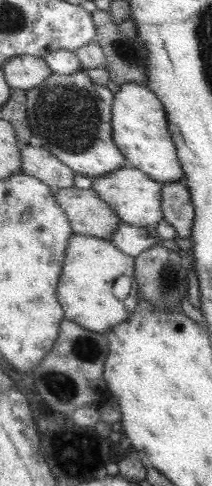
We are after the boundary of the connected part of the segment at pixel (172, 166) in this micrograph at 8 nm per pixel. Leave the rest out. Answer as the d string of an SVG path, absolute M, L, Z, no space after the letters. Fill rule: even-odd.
M135 83L123 84L115 93L114 141L129 164L159 183L184 182L185 173L170 131L165 105L154 90Z

